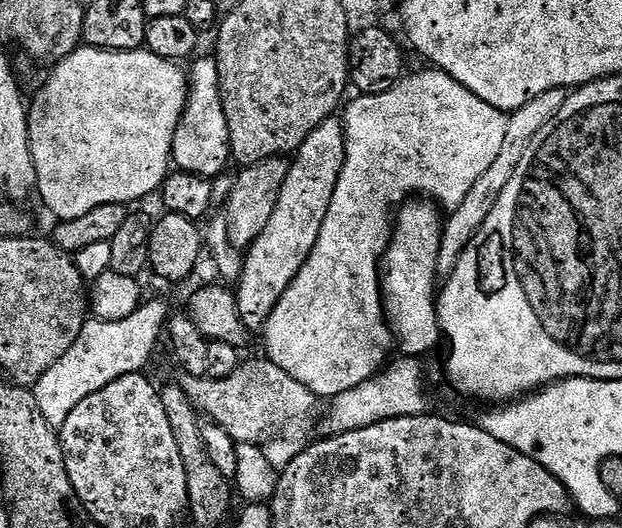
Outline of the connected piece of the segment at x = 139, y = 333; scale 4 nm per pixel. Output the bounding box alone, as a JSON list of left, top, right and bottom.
[32,299,171,430]

